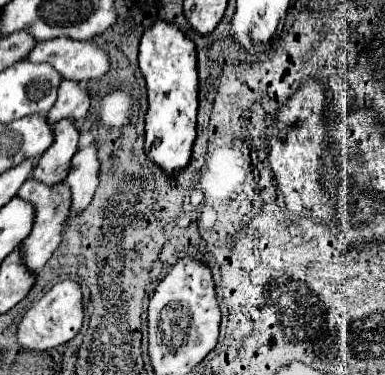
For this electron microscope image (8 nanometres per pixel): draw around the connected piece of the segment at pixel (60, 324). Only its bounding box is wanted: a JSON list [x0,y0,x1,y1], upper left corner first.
[18,281,84,351]

